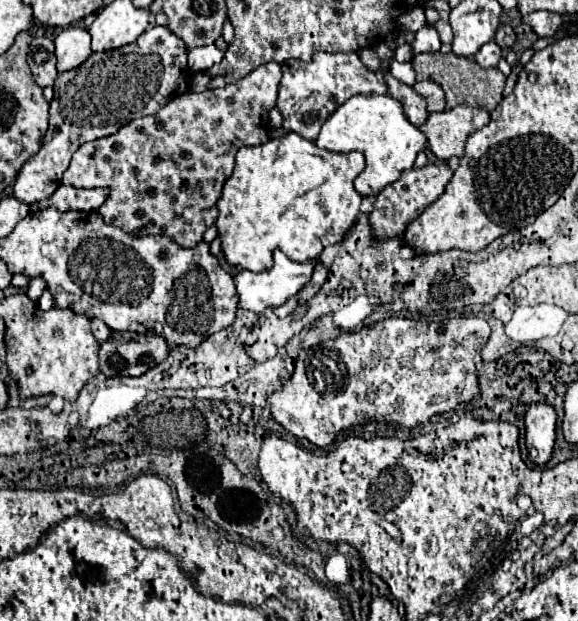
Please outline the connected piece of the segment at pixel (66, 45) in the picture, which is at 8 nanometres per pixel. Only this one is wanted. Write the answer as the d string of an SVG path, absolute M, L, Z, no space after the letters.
M68 26L58 32L56 40L56 68L58 72L74 70L92 54L90 50L90 34L82 26Z

